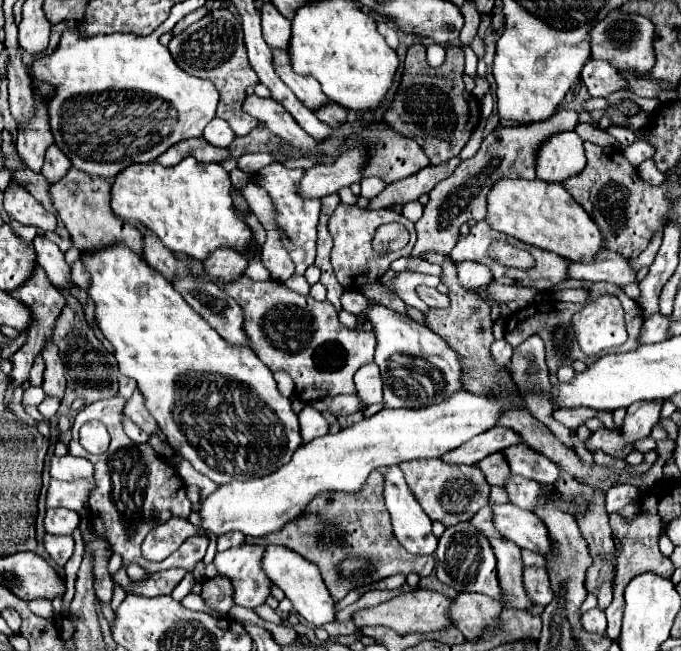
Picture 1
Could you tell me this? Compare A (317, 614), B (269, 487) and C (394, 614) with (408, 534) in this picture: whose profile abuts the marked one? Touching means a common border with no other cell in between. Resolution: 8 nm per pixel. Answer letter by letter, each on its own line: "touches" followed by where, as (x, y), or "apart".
A: apart
B: touches (391, 465)
C: apart

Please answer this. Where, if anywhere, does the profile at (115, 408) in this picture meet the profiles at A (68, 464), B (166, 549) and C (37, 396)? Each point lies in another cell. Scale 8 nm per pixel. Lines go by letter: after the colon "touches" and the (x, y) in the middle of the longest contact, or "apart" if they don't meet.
A: touches (86, 459)
B: touches (152, 529)
C: apart

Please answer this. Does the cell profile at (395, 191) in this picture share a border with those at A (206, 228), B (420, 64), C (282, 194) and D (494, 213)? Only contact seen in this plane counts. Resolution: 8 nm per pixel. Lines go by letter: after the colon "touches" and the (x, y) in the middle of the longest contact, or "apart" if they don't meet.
A: apart
B: touches (443, 161)
C: apart
D: apart

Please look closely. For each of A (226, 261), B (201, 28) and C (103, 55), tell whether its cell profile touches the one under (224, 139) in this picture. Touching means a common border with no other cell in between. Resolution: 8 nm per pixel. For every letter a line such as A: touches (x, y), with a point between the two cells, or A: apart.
A: apart
B: touches (228, 125)
C: touches (206, 125)

